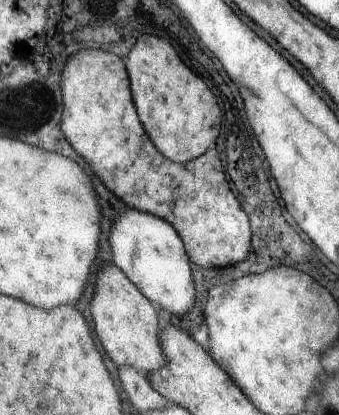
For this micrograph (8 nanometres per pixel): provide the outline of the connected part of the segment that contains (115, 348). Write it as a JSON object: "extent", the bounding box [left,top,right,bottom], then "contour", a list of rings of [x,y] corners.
{"extent":[92,262,167,376],"contour":[[[115,262],[108,264],[99,272],[98,292],[92,302],[92,312],[96,316],[96,330],[110,352],[110,356],[116,360],[116,364],[136,367],[137,371],[145,376],[167,363],[162,344],[158,334],[158,314],[154,303],[143,293],[138,285]]]}

